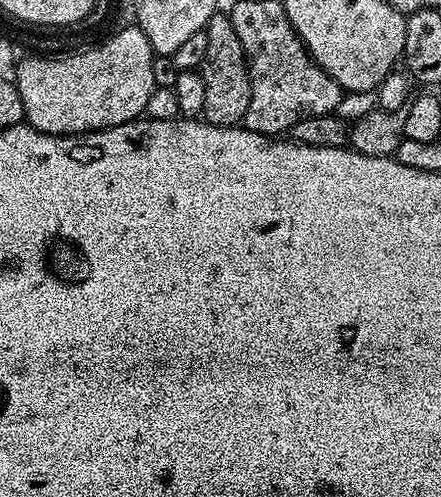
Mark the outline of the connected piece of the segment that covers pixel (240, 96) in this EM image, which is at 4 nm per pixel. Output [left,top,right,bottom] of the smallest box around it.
[201,16,251,126]

